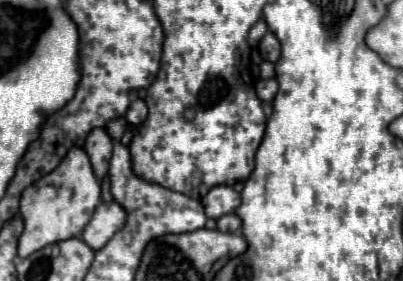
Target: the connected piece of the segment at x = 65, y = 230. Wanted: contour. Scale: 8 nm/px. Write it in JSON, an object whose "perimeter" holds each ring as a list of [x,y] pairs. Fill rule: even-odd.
{"perimeter":[[[72,147],[52,173],[44,175],[40,181],[36,181],[36,185],[30,185],[22,193],[20,215],[24,219],[24,231],[18,239],[18,257],[24,259],[46,245],[82,235],[98,203],[100,183],[94,175],[92,163],[82,147]]]}

